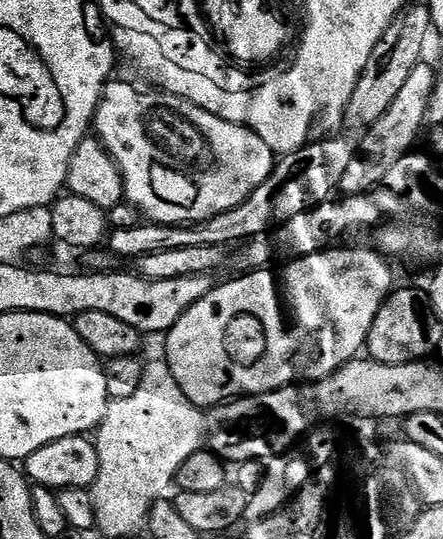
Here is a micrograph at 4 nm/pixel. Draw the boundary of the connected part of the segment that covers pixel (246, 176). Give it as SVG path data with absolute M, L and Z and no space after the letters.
M112 79L103 89L99 106L95 108L93 122L94 136L98 137L99 142L109 151L109 155L115 160L121 171L126 200L134 209L139 210L148 222L156 225L185 225L197 221L208 221L213 219L213 215L221 215L225 211L245 203L245 199L249 199L249 195L253 195L253 191L257 191L257 187L261 187L261 183L265 183L265 179L269 179L269 175L275 170L277 155L265 143L265 139L261 139L253 131L249 131L237 123L225 123L225 119L217 119L217 115L209 115L209 111L201 111L201 107L197 107L172 93L166 91L154 92L142 93L141 90L134 89L127 81Z

